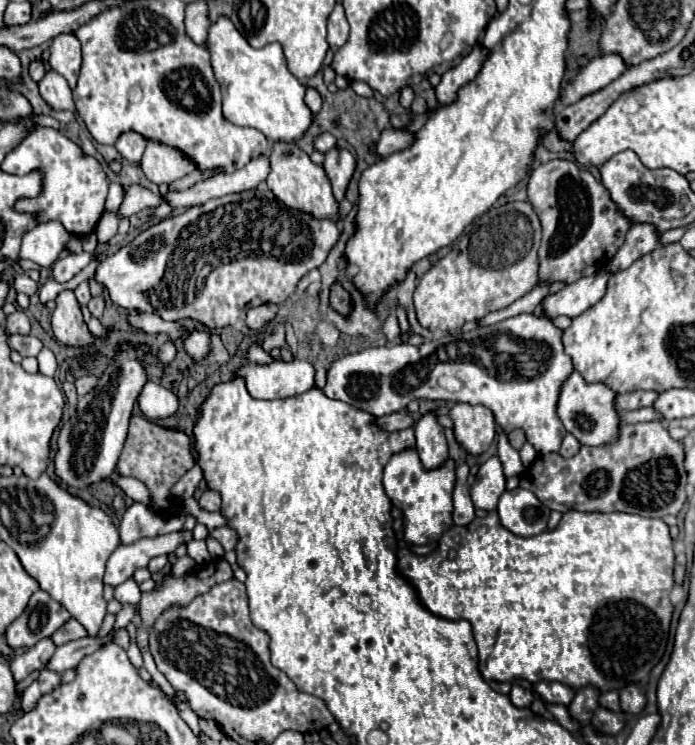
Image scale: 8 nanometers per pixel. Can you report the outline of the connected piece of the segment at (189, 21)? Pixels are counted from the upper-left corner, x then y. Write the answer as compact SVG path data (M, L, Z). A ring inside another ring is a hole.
M205 1L189 3L187 9L185 9L185 33L197 45L205 45L207 27L209 27L209 17L207 17L207 5L205 5Z

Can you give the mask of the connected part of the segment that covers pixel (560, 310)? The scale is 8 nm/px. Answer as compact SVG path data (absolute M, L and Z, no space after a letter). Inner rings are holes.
M603 271L583 277L575 283L569 283L565 289L547 295L541 301L543 315L547 319L555 319L559 315L565 315L569 319L581 315L587 311L587 307L595 305L603 295L605 295L605 285L607 285L609 275L603 275Z

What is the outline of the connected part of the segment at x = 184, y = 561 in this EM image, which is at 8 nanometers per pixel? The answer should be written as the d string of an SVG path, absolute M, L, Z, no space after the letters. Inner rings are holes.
M185 555L185 557L179 557L177 561L175 561L175 565L173 565L173 569L171 569L171 575L179 575L179 577L183 577L189 569L193 569L197 563L195 563L195 559L193 557L189 557L189 555Z

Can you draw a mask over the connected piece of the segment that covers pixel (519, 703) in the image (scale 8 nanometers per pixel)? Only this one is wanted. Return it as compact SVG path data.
M515 683L515 685L511 687L509 699L511 699L511 703L513 703L515 707L529 707L531 701L533 701L533 695L531 695L529 689L525 689L525 687L521 687L521 685Z

